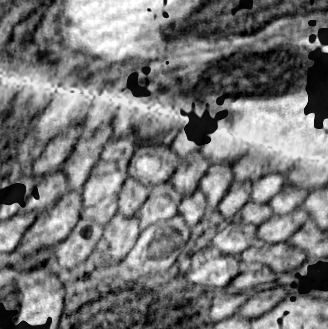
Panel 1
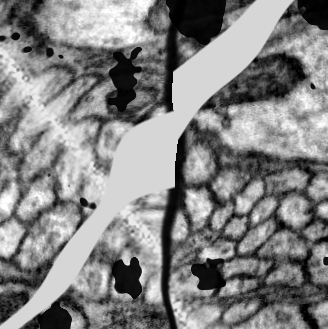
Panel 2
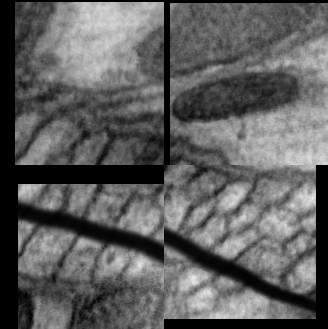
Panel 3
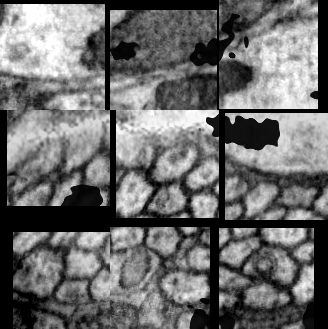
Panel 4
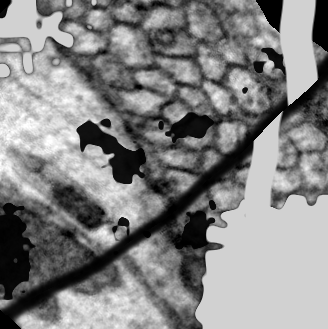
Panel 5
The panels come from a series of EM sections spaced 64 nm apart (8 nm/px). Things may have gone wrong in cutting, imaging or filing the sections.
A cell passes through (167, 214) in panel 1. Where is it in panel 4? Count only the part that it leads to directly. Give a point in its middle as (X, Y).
(130, 234)

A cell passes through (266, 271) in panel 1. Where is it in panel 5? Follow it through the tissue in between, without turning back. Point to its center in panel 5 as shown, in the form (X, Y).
(232, 53)

